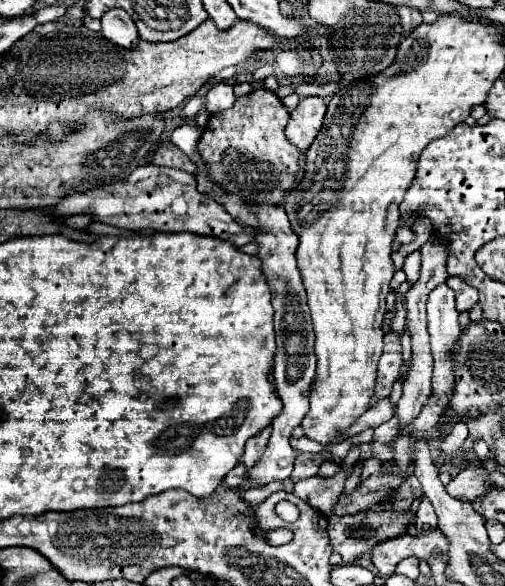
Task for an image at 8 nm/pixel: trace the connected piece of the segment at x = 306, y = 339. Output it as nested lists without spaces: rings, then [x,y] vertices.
[[[184,122],[182,126],[178,126],[172,132],[170,142],[176,144],[182,152],[186,152],[194,162],[198,162],[198,190],[200,192],[210,192],[212,196],[216,196],[216,200],[220,204],[224,204],[224,208],[242,224],[248,226],[258,226],[264,232],[258,234],[254,240],[260,244],[260,252],[258,256],[262,258],[262,272],[268,280],[270,292],[272,292],[272,306],[274,306],[274,330],[276,330],[276,344],[278,344],[278,352],[276,352],[276,360],[274,360],[274,378],[276,378],[276,392],[278,396],[282,396],[284,402],[284,410],[278,414],[278,418],[272,420],[272,436],[270,442],[266,446],[266,452],[262,456],[262,460],[250,470],[248,478],[253,486],[264,486],[271,481],[283,481],[288,478],[288,466],[294,466],[294,452],[292,446],[288,442],[292,430],[302,422],[302,418],[306,416],[310,404],[308,404],[308,390],[310,390],[310,380],[314,380],[314,370],[316,370],[316,356],[314,356],[314,330],[312,330],[312,320],[310,320],[310,310],[306,304],[306,292],[304,292],[304,284],[300,278],[300,272],[296,268],[296,248],[298,248],[298,238],[290,228],[290,220],[284,212],[282,206],[278,208],[246,208],[246,204],[242,204],[242,200],[224,194],[220,188],[210,184],[210,178],[204,172],[204,164],[202,158],[196,154],[196,140],[194,136],[200,136],[202,128],[196,122]]]

